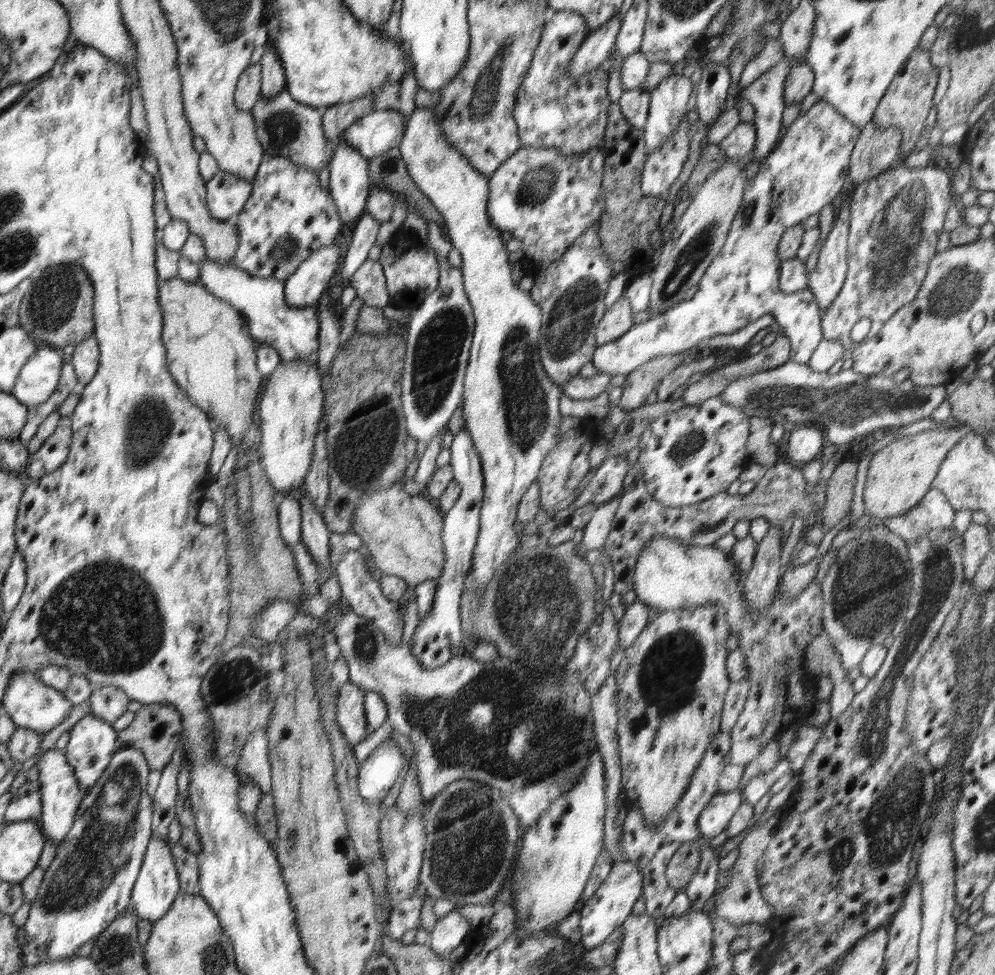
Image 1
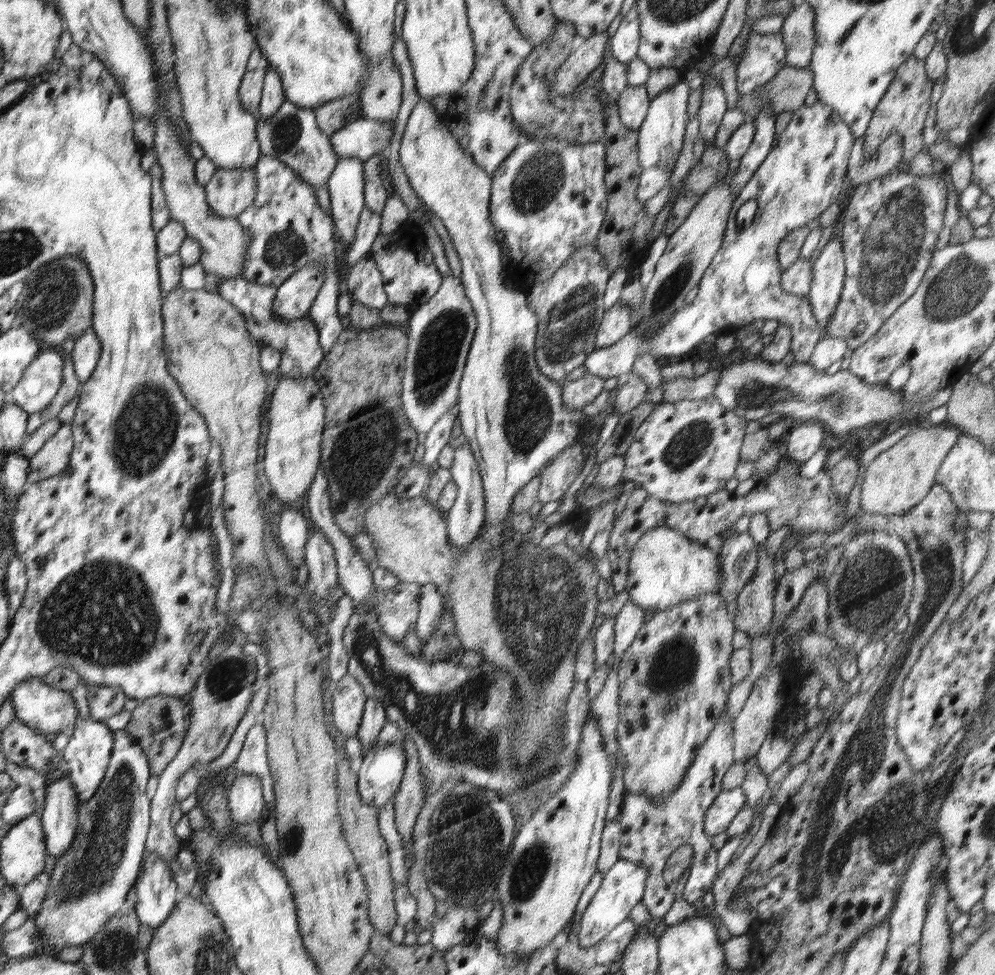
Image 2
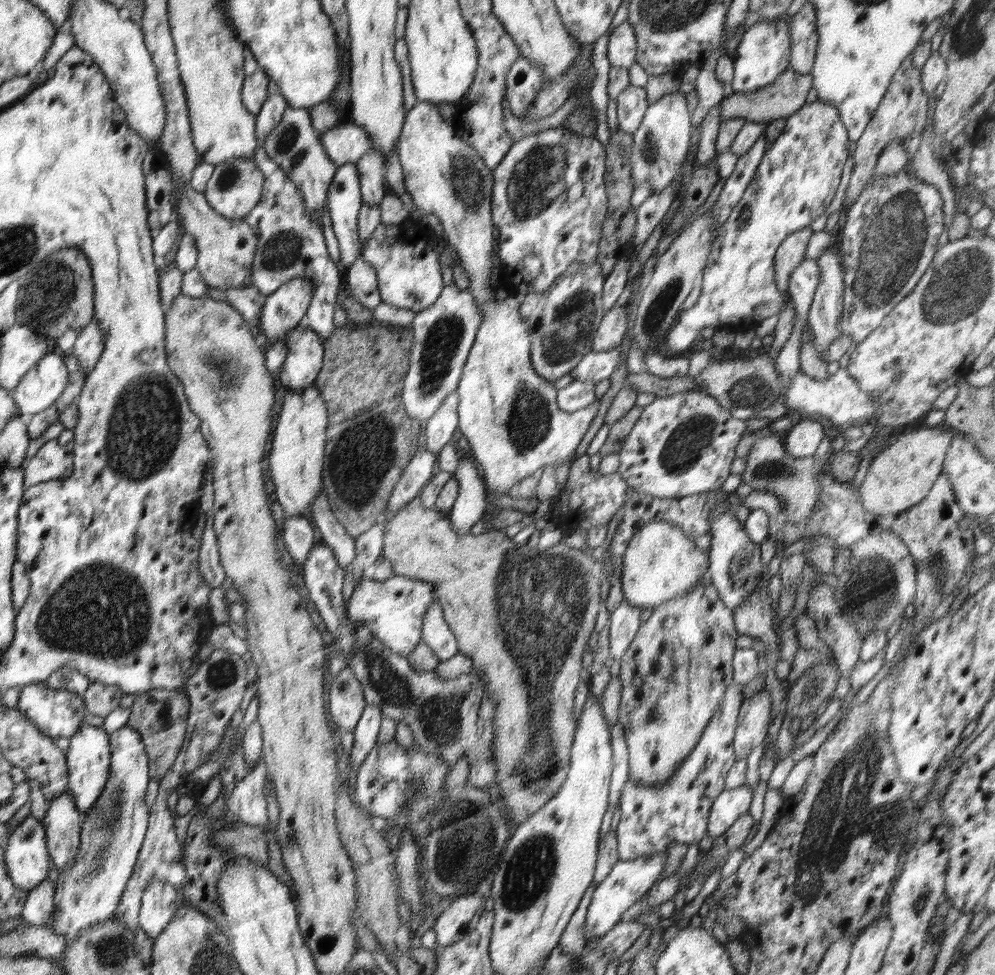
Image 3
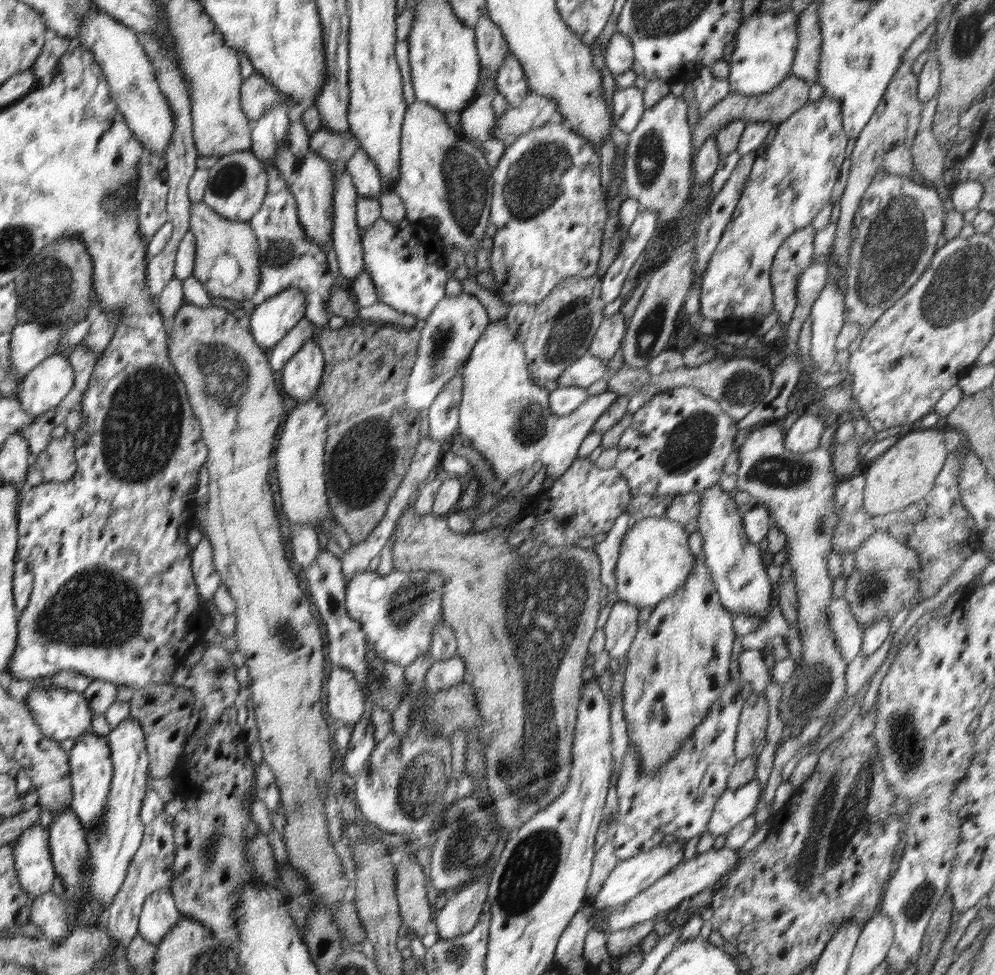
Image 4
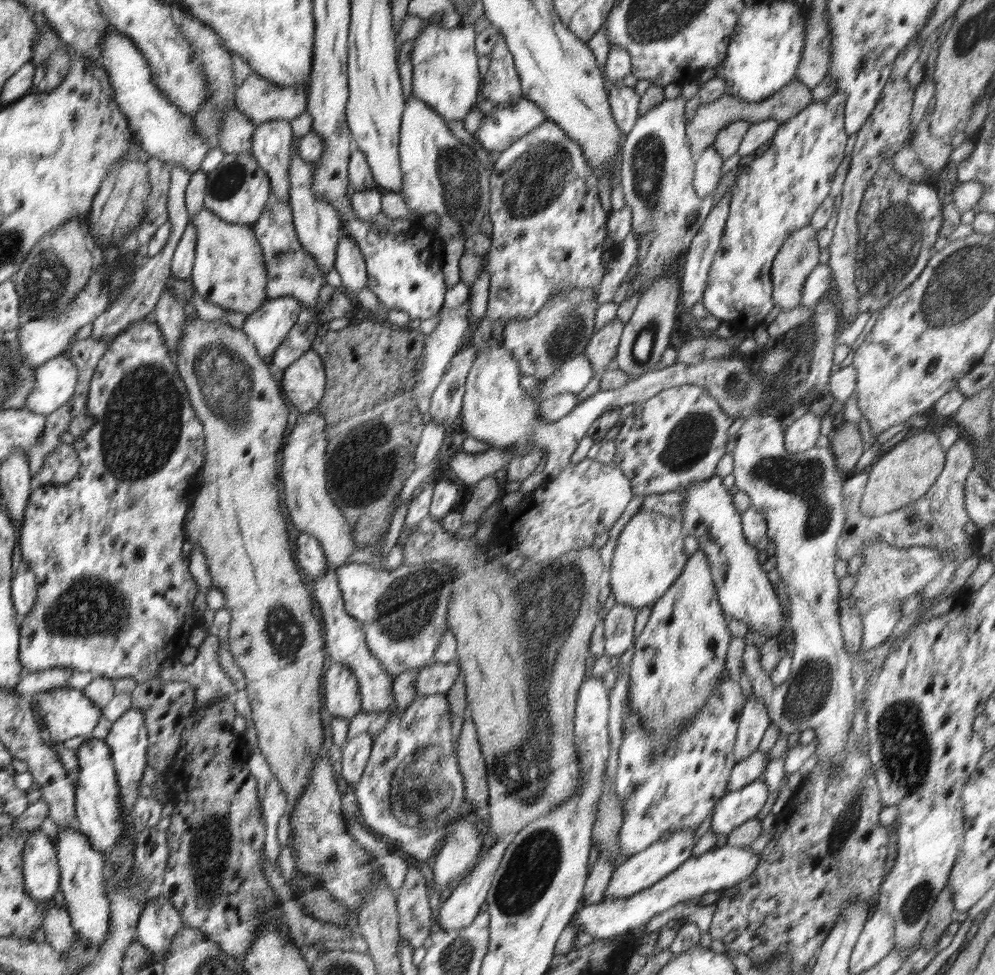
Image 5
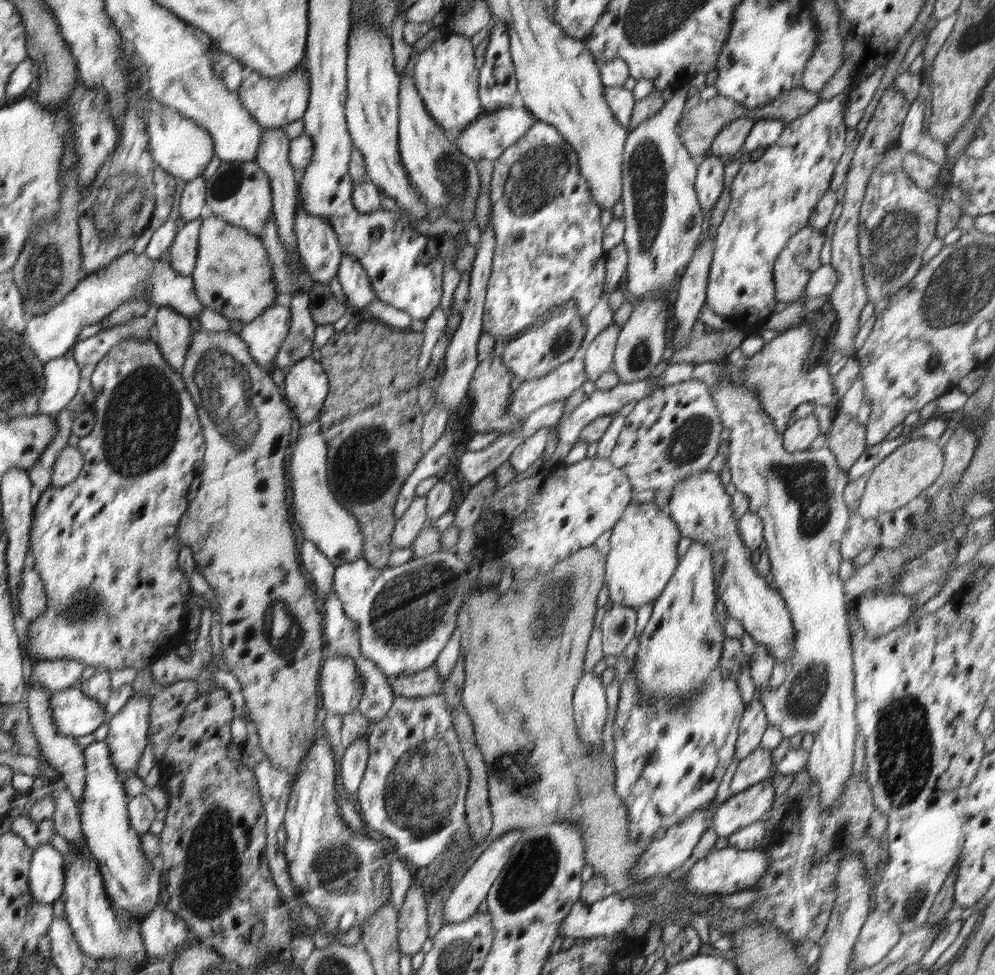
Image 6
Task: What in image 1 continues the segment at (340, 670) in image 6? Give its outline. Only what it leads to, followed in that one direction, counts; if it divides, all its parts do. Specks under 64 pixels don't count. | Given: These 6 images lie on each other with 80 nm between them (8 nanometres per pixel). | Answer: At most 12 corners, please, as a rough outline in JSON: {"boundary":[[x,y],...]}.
{"boundary":[[348,680],[337,693],[335,721],[354,746],[368,736],[366,692]]}

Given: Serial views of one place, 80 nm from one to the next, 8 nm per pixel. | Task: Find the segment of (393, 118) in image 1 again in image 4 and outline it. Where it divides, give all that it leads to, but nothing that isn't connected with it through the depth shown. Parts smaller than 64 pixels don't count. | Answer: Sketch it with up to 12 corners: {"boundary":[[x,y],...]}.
{"boundary":[[320,129],[308,148],[330,162],[347,164],[356,150],[351,130]]}

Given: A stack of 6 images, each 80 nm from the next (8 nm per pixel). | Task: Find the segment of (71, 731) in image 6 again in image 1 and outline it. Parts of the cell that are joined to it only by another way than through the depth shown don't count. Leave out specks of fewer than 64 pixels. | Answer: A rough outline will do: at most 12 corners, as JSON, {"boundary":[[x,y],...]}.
{"boundary":[[26,671],[3,696],[16,728],[44,736],[72,710],[67,695]]}

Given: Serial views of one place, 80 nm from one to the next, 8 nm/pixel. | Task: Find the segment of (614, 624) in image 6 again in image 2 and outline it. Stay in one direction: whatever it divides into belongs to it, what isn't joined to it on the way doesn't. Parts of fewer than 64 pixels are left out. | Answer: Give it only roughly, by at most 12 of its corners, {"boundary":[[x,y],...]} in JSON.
{"boundary":[[628,601],[615,617],[613,658],[643,627],[645,609]]}

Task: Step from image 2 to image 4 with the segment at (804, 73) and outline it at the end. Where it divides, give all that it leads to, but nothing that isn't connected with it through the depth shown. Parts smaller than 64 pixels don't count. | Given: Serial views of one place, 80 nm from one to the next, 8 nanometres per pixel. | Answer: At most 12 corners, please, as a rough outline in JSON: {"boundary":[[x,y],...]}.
{"boundary":[[794,75],[764,94],[725,94],[699,118],[694,153],[728,123],[781,123],[809,103]]}

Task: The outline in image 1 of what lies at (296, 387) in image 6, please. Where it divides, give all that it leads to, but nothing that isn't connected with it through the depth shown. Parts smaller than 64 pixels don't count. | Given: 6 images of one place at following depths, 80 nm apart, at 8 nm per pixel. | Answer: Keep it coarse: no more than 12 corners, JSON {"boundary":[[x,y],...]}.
{"boundary":[[202,260],[199,284],[229,302],[283,362],[316,362],[316,306],[285,280]]}

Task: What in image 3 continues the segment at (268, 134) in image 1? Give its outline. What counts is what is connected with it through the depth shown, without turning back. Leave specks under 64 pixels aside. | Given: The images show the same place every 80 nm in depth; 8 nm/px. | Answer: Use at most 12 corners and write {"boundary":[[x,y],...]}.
{"boundary":[[289,107],[258,146],[303,194],[311,218],[327,208],[338,165],[308,108]]}

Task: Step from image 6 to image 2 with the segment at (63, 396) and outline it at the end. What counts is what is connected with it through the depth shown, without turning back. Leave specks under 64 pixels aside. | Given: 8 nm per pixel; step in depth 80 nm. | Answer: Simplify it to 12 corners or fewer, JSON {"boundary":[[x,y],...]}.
{"boundary":[[56,347],[39,354],[8,394],[28,414],[62,386]]}

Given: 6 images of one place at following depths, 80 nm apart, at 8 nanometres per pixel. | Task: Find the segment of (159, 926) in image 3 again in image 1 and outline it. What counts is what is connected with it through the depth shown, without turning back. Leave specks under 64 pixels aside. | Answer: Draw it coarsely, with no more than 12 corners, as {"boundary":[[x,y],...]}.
{"boundary":[[152,833],[132,911],[159,921],[178,892],[170,848]]}

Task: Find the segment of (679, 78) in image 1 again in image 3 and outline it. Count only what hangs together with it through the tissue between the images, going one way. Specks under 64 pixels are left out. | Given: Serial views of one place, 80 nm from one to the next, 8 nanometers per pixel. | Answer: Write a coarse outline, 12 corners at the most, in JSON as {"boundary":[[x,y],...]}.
{"boundary":[[686,93],[648,106],[632,134],[635,189],[659,194],[690,153]]}

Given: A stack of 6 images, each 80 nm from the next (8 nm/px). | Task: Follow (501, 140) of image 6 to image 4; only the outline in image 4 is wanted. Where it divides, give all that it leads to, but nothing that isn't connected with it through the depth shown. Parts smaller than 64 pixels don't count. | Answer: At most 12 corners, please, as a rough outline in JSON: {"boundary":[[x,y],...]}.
{"boundary":[[531,92],[498,116],[491,136],[505,141],[556,120],[554,99]]}

